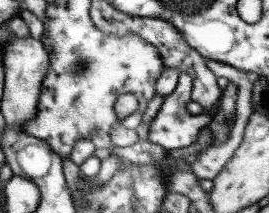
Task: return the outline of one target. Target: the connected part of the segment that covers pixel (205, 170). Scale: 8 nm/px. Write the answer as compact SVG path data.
M234 123L231 126L231 134L226 139L226 144L208 146L190 161L188 169L199 179L204 178L204 180L213 181L218 173L224 169L224 165L230 161L230 157L234 155L234 151L243 141L244 133L245 127Z

